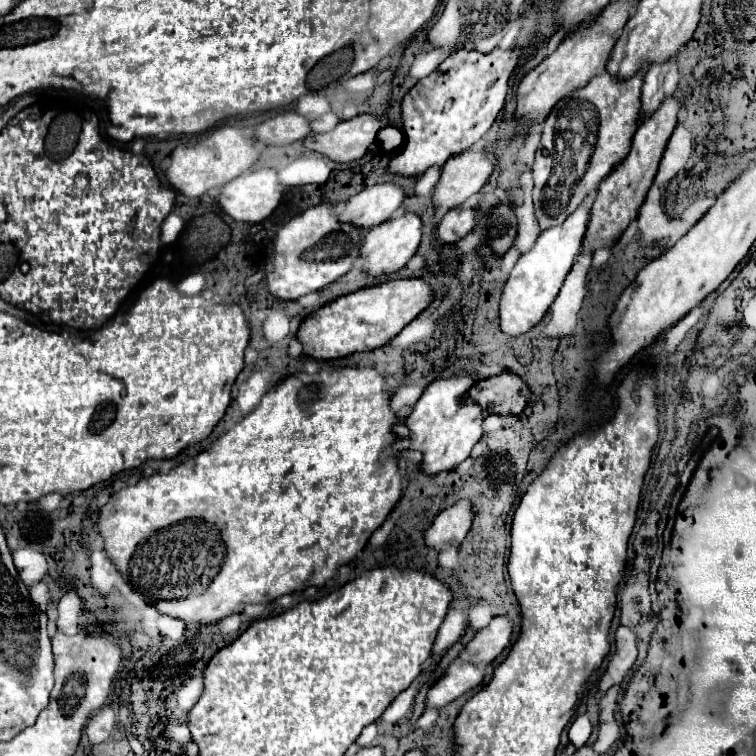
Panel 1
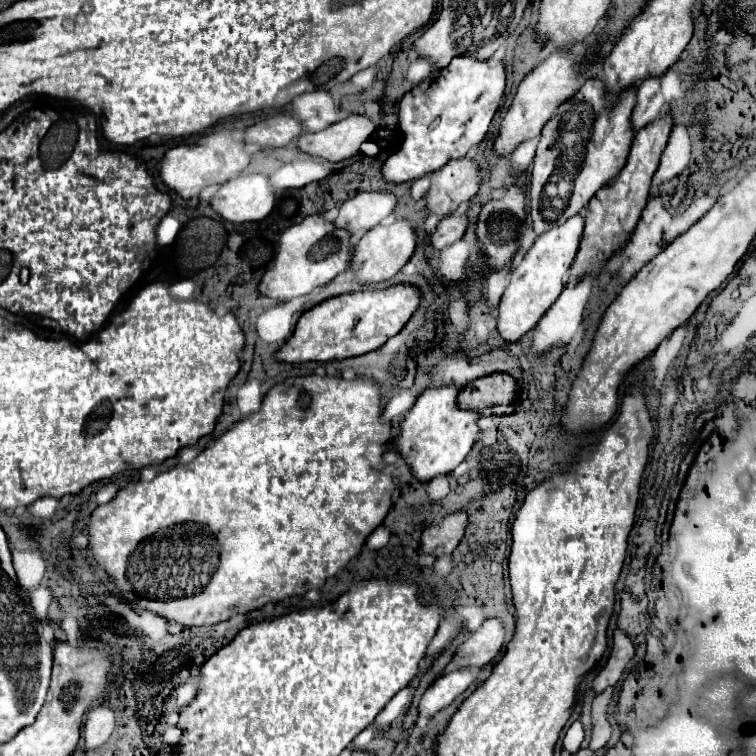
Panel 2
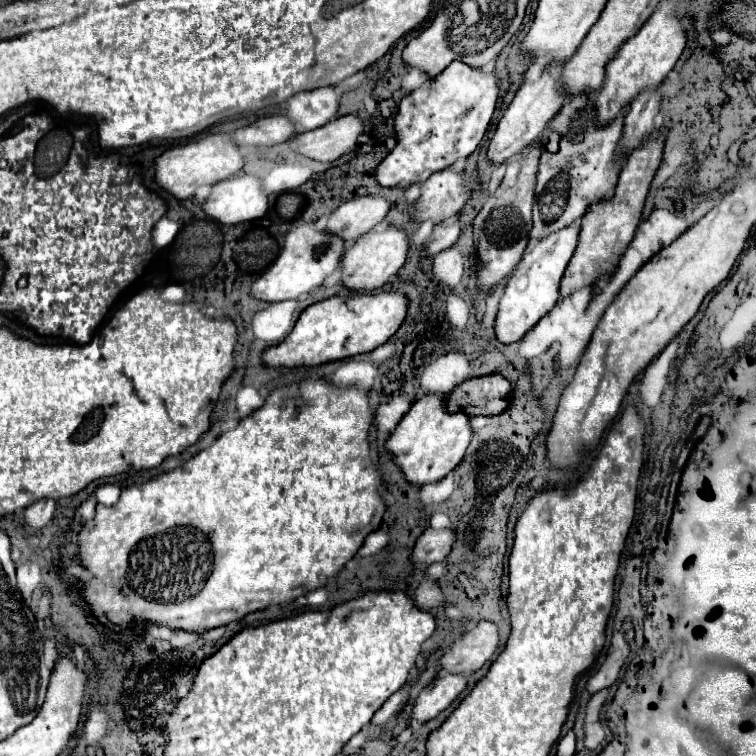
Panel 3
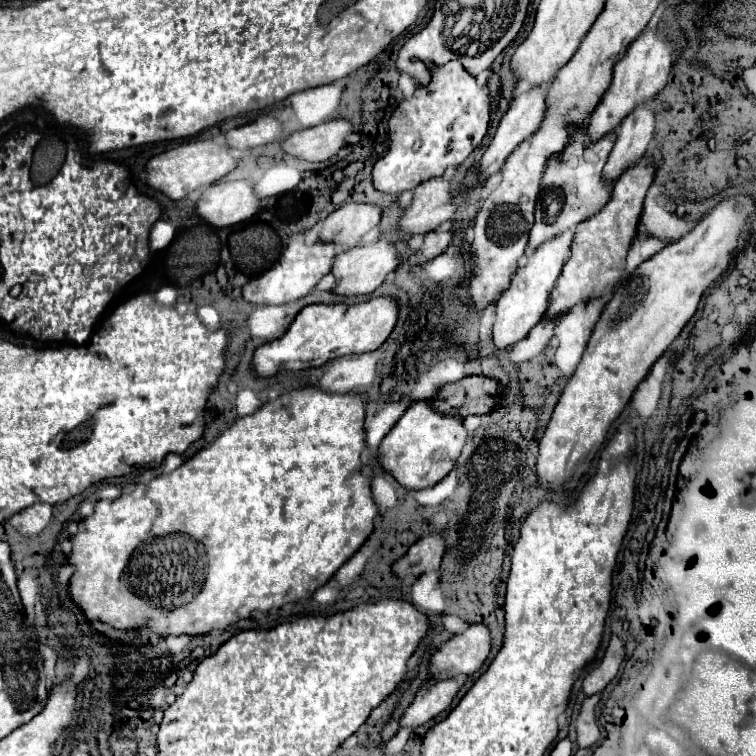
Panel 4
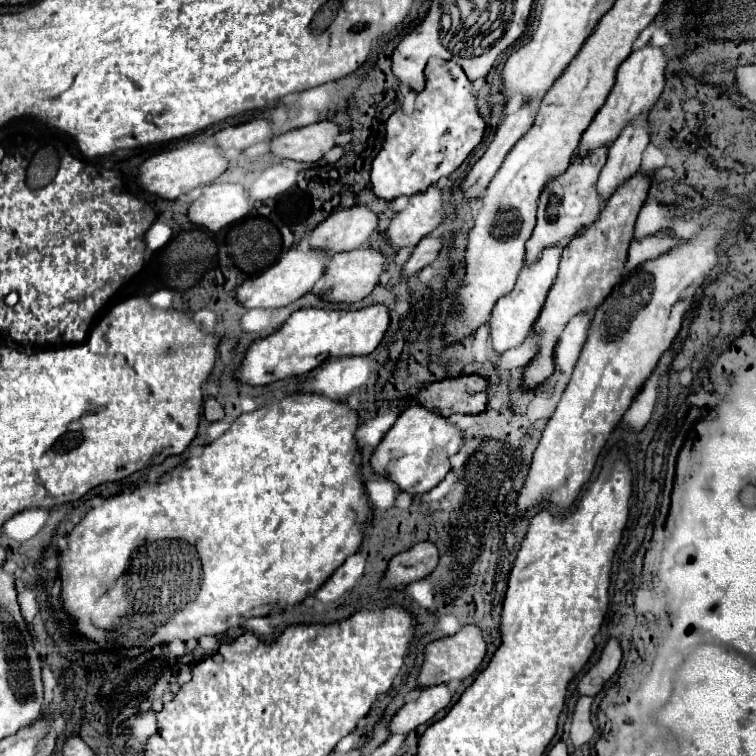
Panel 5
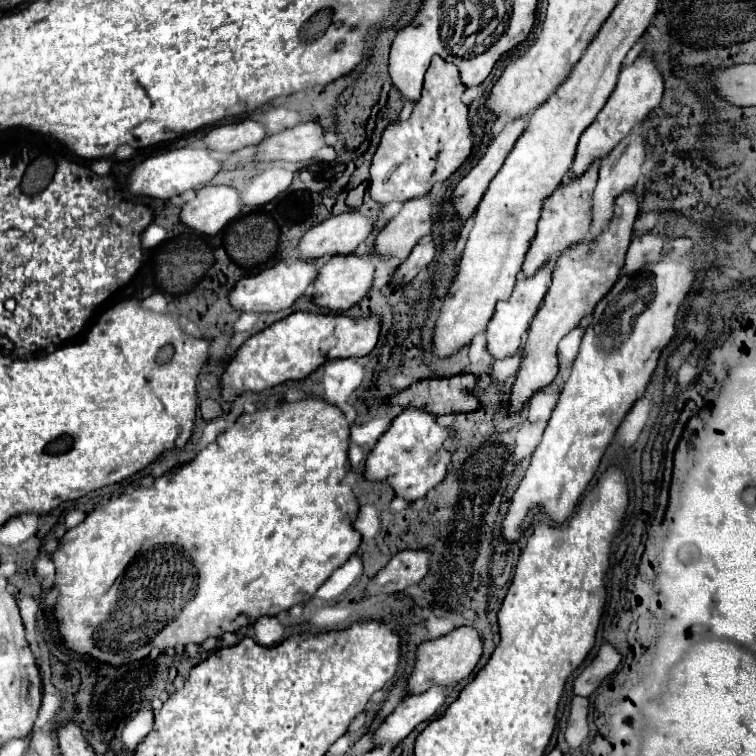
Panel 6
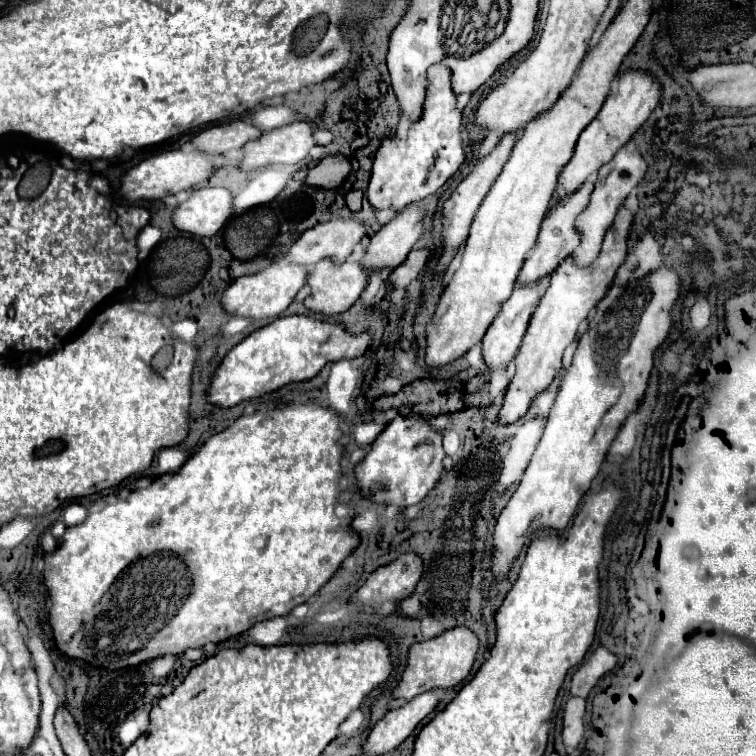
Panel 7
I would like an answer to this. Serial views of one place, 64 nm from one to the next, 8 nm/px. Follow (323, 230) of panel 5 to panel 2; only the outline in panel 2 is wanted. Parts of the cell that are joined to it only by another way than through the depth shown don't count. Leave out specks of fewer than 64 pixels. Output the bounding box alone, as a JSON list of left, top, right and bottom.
[336,192,396,238]

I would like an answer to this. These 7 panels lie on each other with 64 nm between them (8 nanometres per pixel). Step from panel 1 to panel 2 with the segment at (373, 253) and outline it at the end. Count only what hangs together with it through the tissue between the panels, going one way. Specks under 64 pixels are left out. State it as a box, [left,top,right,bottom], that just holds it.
[350,220,416,284]

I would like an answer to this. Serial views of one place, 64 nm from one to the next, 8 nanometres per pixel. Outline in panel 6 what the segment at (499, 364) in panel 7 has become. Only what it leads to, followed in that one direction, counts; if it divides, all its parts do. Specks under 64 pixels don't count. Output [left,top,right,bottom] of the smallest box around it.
[486,264,552,360]

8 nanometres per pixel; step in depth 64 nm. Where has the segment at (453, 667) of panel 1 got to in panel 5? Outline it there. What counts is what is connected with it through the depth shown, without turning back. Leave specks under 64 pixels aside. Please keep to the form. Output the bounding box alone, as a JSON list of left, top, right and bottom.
[390,684,452,734]

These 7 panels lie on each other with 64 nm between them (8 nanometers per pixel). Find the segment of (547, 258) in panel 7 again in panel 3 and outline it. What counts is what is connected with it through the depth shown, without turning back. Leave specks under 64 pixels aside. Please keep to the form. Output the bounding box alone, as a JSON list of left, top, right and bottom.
[530,96,624,240]

